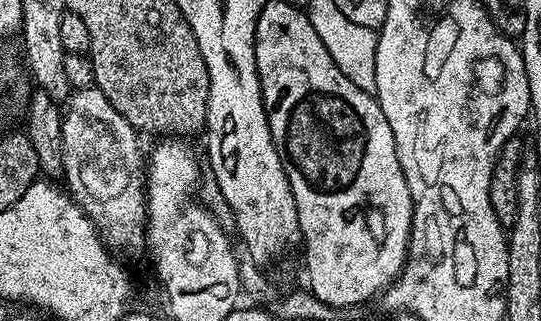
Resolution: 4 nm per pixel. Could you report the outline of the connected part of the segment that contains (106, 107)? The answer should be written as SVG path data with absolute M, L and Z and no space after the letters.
M96 86L72 90L62 108L62 117L63 177L71 198L91 218L92 225L108 248L116 252L146 248L145 228L149 212L145 151L139 148L140 132L131 127L113 105L109 105L109 97L105 97Z

